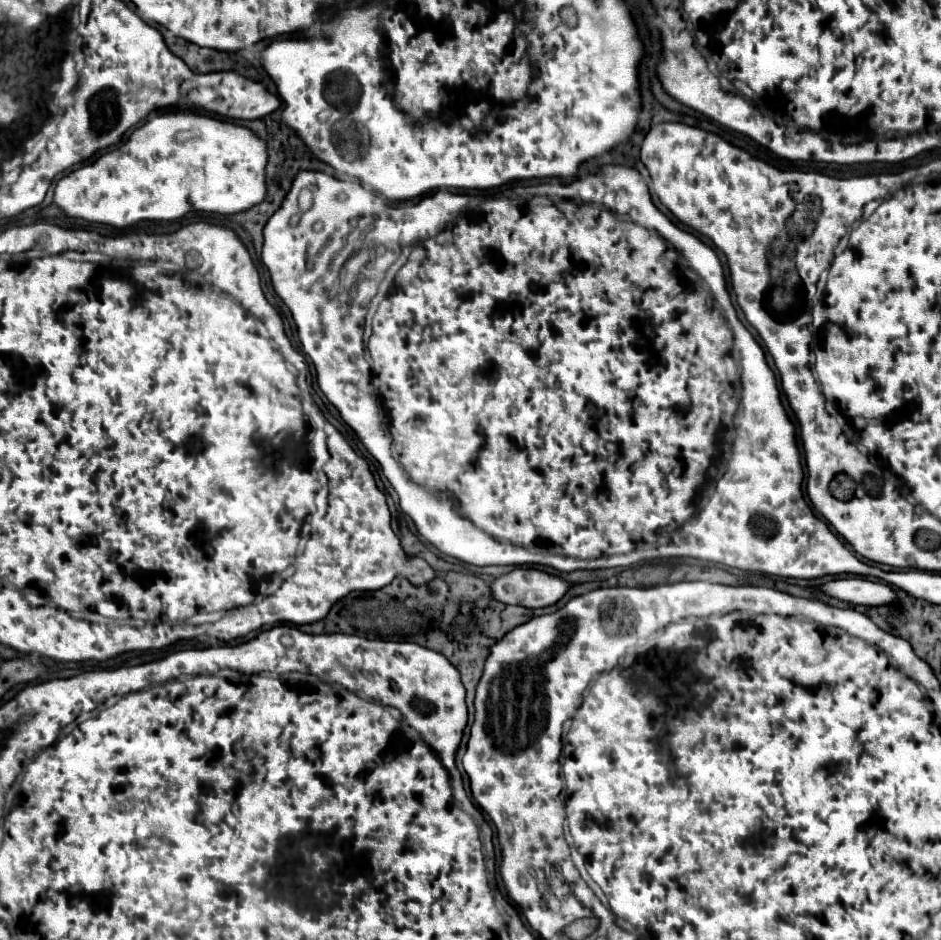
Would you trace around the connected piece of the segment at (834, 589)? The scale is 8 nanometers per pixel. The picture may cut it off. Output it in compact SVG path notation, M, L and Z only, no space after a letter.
M835 579L817 587L829 597L851 605L889 605L897 603L897 595L879 581L869 579Z

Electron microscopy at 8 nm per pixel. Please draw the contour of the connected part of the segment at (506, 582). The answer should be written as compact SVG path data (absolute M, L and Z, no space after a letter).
M517 567L491 583L491 593L505 605L521 605L541 609L557 603L571 585L555 575L539 569Z

